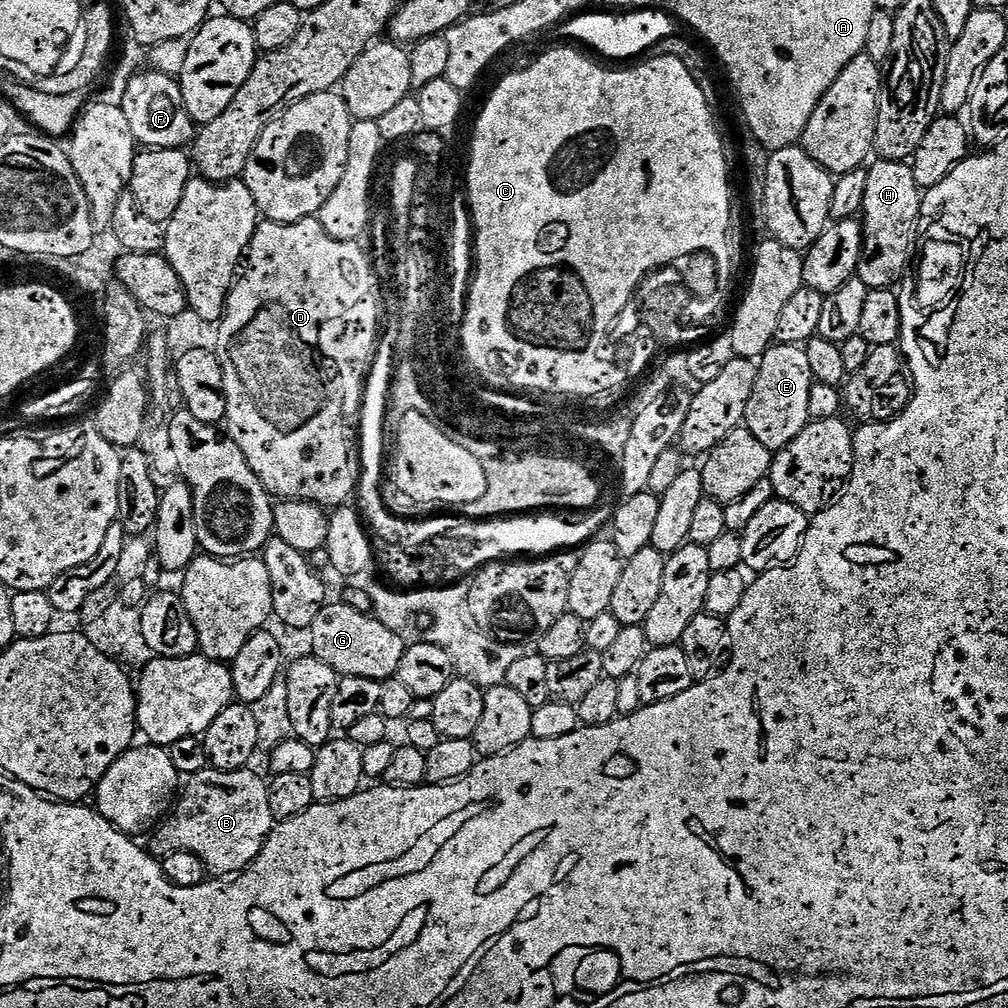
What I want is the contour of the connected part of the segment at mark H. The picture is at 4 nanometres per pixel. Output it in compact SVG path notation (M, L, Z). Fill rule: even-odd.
M877 159L876 165L868 168L866 180L866 198L862 209L862 227L864 229L864 255L860 257L858 278L868 289L892 288L899 285L908 274L908 269L918 251L918 233L920 231L920 201L922 189L914 178L911 163L903 160Z

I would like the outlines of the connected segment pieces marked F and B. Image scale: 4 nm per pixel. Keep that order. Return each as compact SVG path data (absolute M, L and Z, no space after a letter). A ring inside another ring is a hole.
M149 71L148 76L134 74L127 84L121 108L130 122L134 139L146 148L187 147L194 139L196 123L185 108L180 83L167 74Z
M210 766L187 777L178 803L151 833L152 841L146 844L148 851L157 858L172 852L189 852L197 855L211 873L238 874L247 869L259 858L274 827L269 781L252 771L220 772Z

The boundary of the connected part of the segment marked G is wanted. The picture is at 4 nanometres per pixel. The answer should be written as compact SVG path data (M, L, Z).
M343 602L332 603L325 603L318 618L314 618L310 629L311 655L326 662L326 666L333 668L341 677L357 676L381 682L392 680L399 673L404 658L405 637L391 632L375 615L354 610Z

